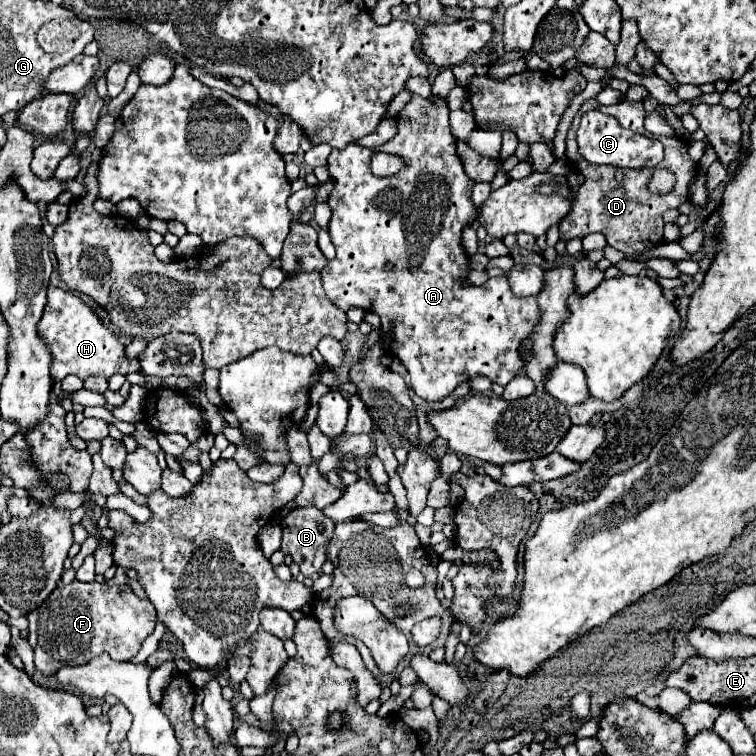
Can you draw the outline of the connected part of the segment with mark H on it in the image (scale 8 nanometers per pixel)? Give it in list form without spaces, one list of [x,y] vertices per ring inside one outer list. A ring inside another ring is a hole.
[[[59,287],[47,289],[47,305],[39,321],[39,335],[47,341],[53,353],[53,365],[51,365],[53,381],[61,381],[67,375],[77,375],[81,379],[99,375],[109,379],[115,373],[127,375],[139,371],[139,361],[129,359],[125,355],[123,341],[109,327],[101,323],[97,313],[83,299],[79,299],[71,291],[63,291]]]

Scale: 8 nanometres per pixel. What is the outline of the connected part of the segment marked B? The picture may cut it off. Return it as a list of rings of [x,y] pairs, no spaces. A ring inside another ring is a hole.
[[[297,507],[295,517],[283,521],[281,551],[289,555],[305,577],[313,577],[327,561],[327,545],[331,541],[335,523],[329,521],[321,509]]]

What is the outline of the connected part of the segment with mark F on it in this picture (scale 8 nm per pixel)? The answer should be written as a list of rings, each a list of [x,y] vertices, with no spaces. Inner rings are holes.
[[[73,581],[57,587],[45,599],[45,605],[33,609],[27,619],[35,667],[45,677],[55,675],[69,661],[73,661],[73,667],[85,665],[101,653],[109,653],[115,661],[131,661],[157,623],[153,605],[139,599],[129,585],[105,585],[99,581]]]

